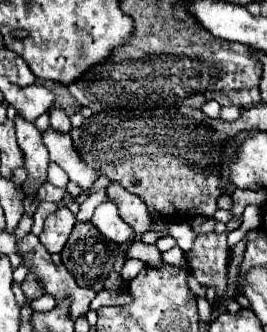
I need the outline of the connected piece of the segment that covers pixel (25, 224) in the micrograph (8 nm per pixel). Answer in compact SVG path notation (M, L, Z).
M22 215L20 223L18 223L18 229L16 229L16 239L18 239L18 241L22 241L22 239L30 233L32 225L34 225L34 219L32 219L32 217L28 217L28 215Z

